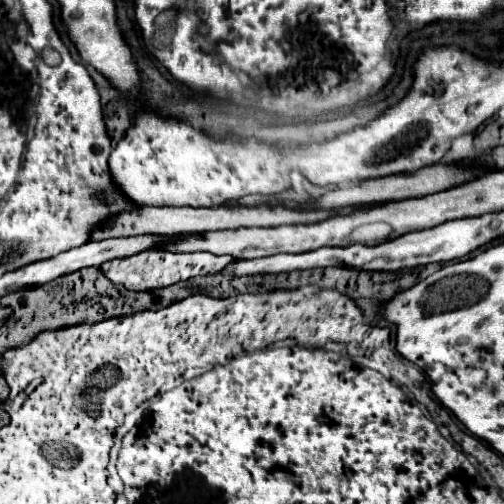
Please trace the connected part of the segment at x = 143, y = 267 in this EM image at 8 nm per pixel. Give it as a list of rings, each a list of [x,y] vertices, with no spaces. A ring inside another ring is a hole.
[[[142,251],[138,255],[126,257],[126,259],[112,259],[110,263],[102,263],[100,269],[104,271],[104,275],[118,285],[124,285],[126,289],[132,291],[150,291],[150,289],[158,289],[158,287],[166,287],[196,275],[214,275],[220,273],[228,263],[232,263],[234,259],[230,255],[212,255],[206,251],[200,253],[168,253],[168,251]]]

